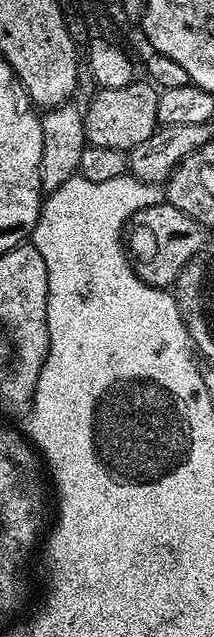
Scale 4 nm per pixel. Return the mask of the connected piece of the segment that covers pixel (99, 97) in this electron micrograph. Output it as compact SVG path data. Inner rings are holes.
M135 81L128 85L120 85L120 89L95 90L94 100L90 108L84 111L84 133L87 144L104 149L120 149L129 152L140 141L148 141L160 124L156 113L156 101L159 88L149 81Z

